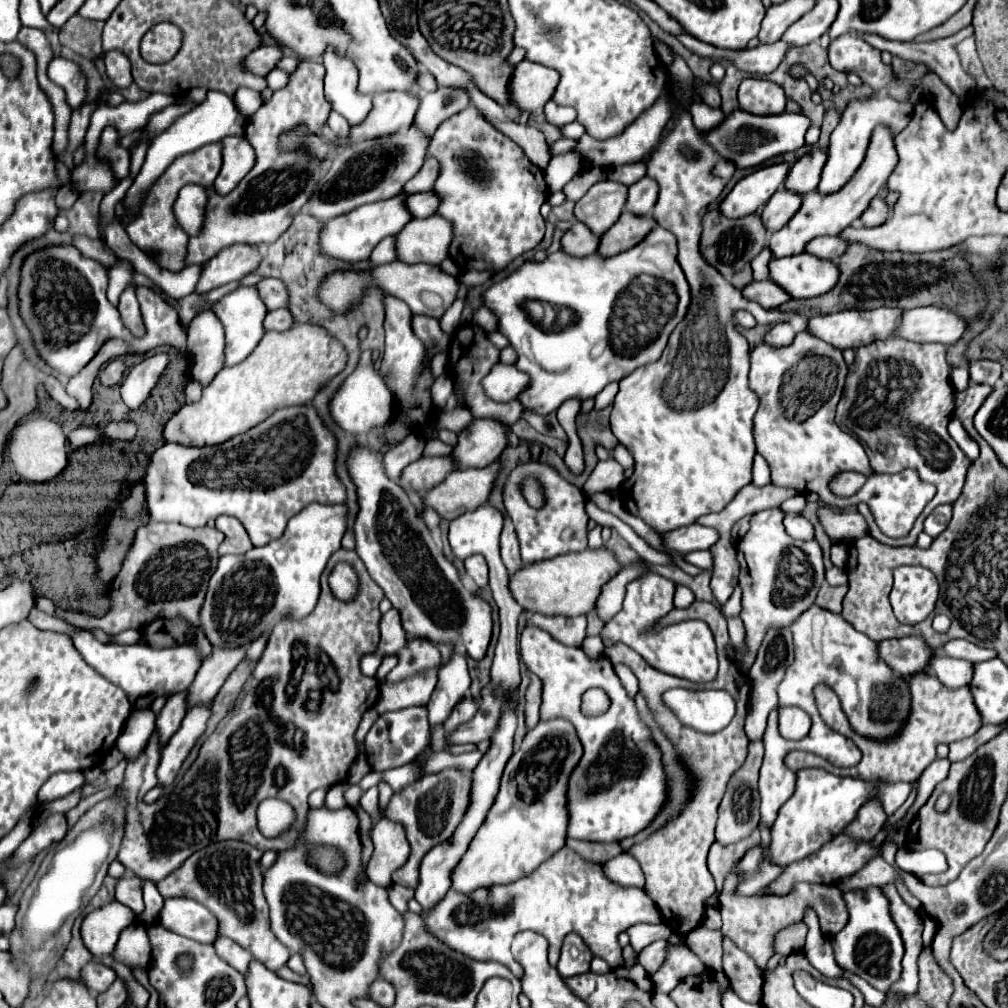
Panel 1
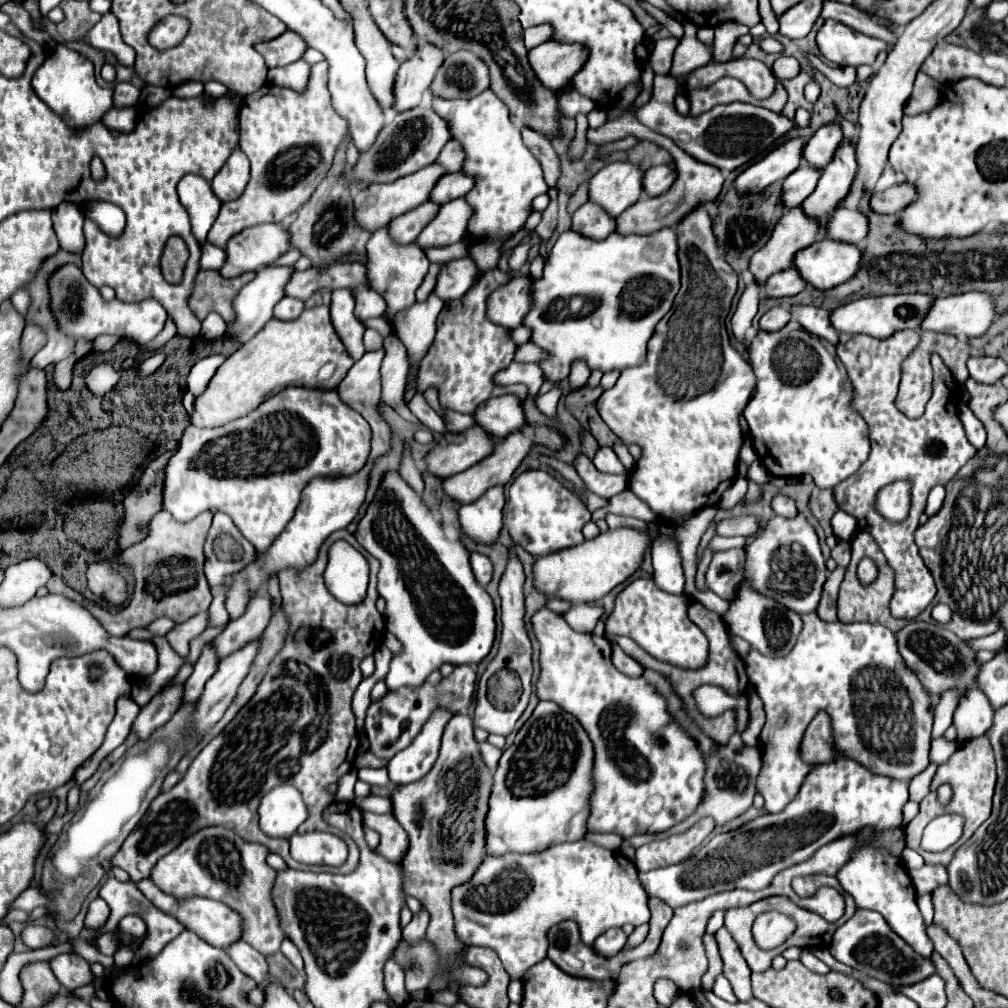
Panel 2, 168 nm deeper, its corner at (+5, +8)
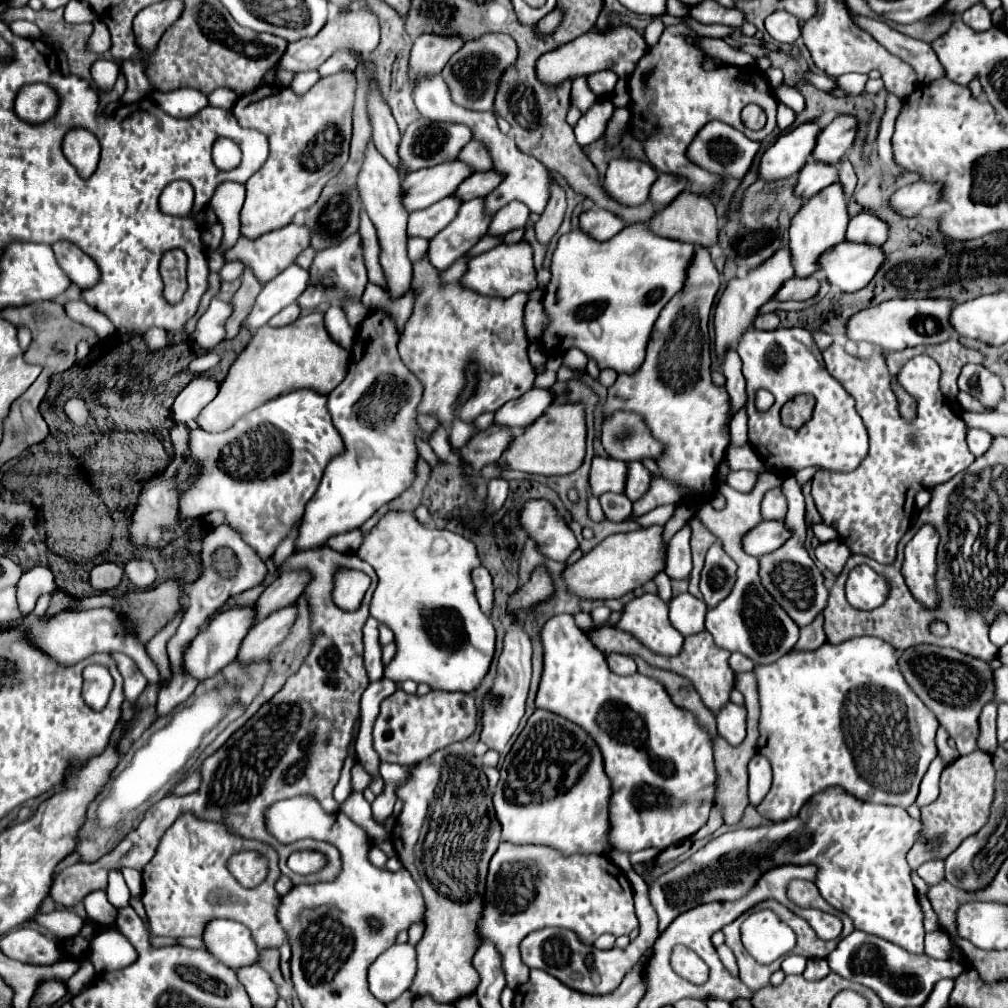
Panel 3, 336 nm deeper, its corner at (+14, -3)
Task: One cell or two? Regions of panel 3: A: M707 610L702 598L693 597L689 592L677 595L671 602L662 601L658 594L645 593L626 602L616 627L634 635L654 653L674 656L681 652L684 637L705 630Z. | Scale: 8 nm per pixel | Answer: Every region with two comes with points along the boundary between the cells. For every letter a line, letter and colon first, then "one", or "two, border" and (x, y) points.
A: two, border (668, 602), (668, 620), (684, 636)

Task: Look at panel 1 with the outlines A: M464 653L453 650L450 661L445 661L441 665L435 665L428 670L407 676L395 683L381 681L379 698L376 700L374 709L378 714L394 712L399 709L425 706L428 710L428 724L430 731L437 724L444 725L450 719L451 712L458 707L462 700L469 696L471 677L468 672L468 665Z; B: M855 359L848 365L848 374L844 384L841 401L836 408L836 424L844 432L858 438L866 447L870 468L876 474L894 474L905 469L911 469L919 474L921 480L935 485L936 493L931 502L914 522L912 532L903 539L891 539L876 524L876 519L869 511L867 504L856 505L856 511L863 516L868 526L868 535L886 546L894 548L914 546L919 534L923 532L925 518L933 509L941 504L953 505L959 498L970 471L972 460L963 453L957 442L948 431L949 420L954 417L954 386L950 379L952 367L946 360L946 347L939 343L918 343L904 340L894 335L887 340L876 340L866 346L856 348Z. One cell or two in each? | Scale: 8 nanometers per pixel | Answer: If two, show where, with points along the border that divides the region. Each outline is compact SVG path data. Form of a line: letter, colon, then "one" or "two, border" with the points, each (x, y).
A: two, border (440, 665), (434, 690), (426, 706)
B: one

